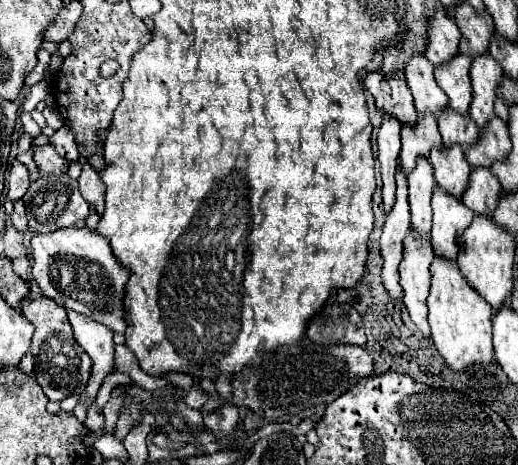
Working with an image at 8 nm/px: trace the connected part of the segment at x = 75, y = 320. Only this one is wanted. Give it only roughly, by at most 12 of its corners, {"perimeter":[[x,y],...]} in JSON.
{"perimeter":[[67,309],[77,343],[93,361],[79,403],[87,409],[113,371],[113,331]]}

